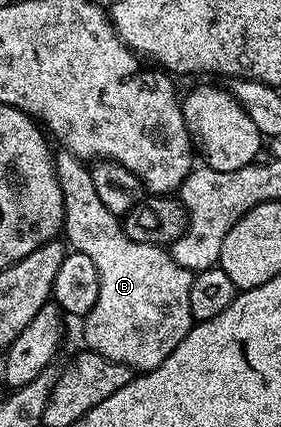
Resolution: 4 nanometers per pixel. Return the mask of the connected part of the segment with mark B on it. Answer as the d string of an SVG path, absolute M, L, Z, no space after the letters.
M65 150L57 151L54 159L64 203L63 235L75 251L88 255L94 261L94 267L100 275L98 302L94 302L94 306L82 320L84 340L88 343L85 344L87 351L96 352L115 364L125 364L140 374L162 366L162 362L166 362L166 358L174 354L178 342L186 338L194 323L190 314L190 286L194 274L178 266L167 247L134 242L134 238L124 233L121 217L112 214L98 198L89 165L85 161L77 158L73 152Z

